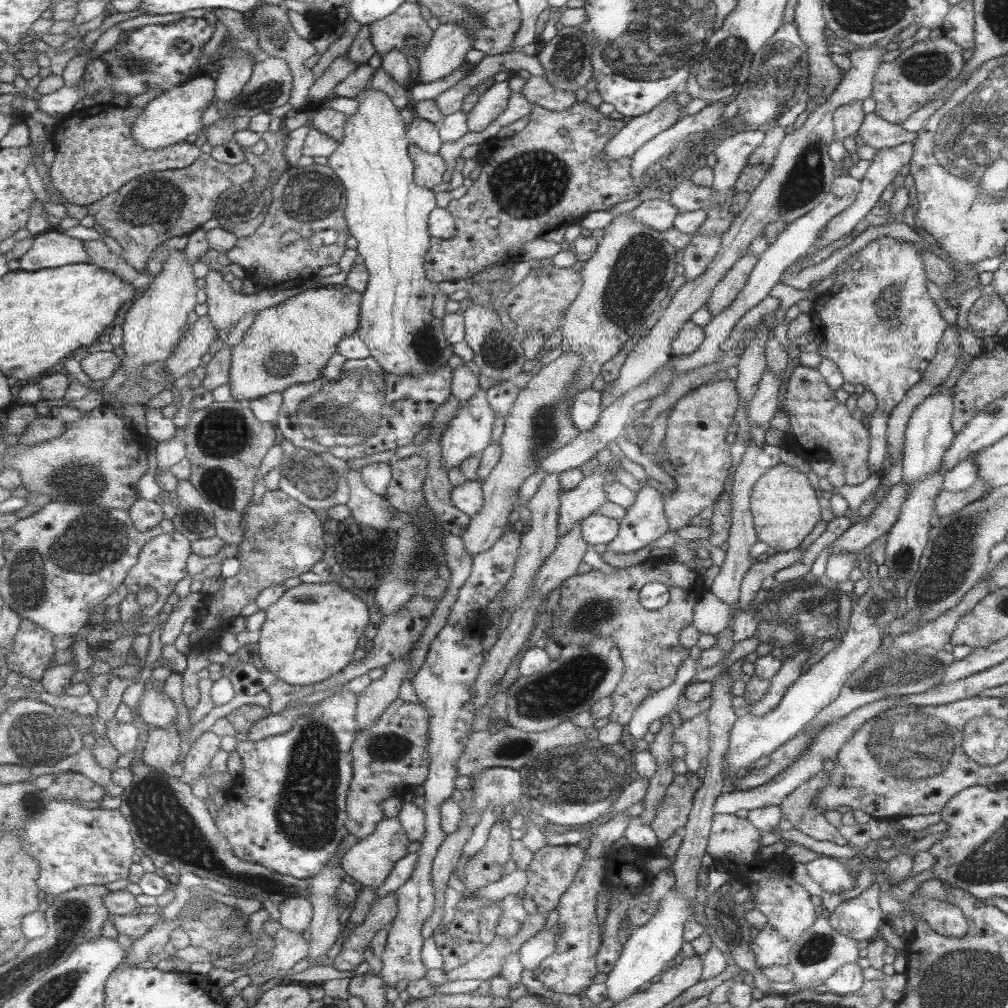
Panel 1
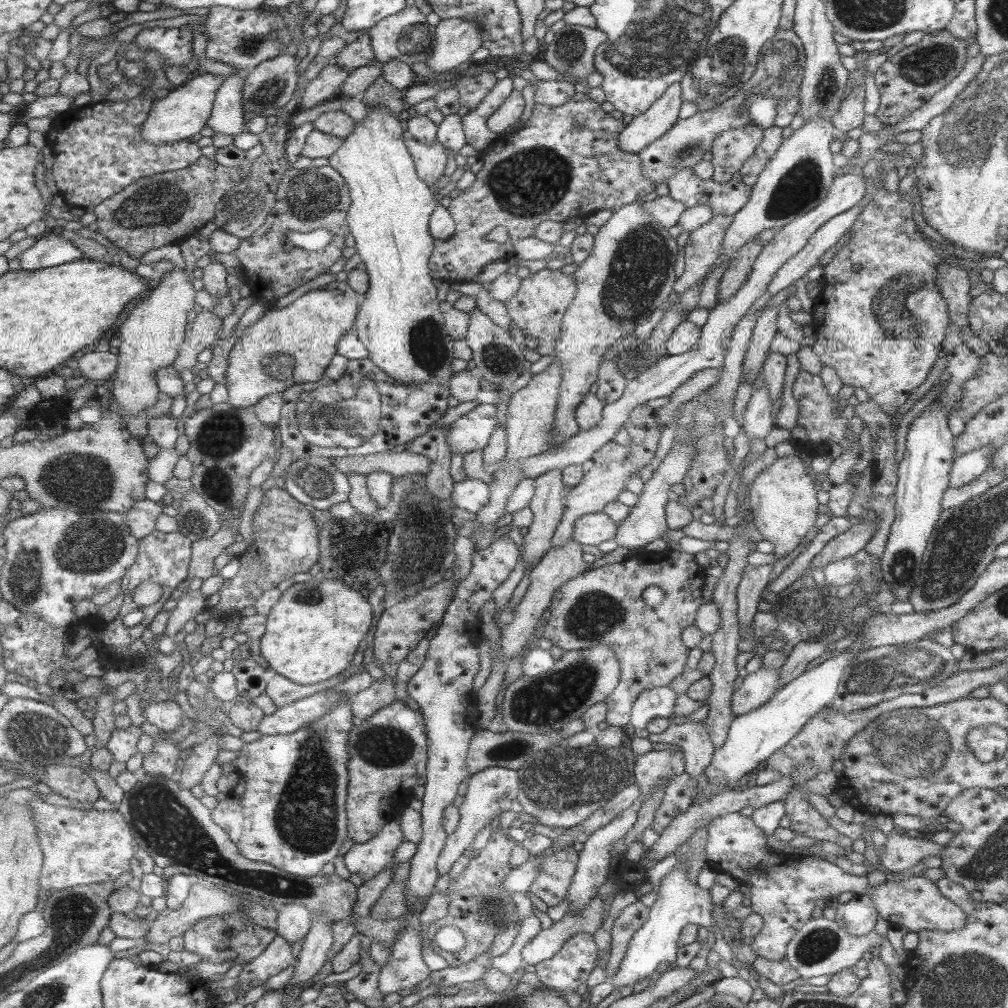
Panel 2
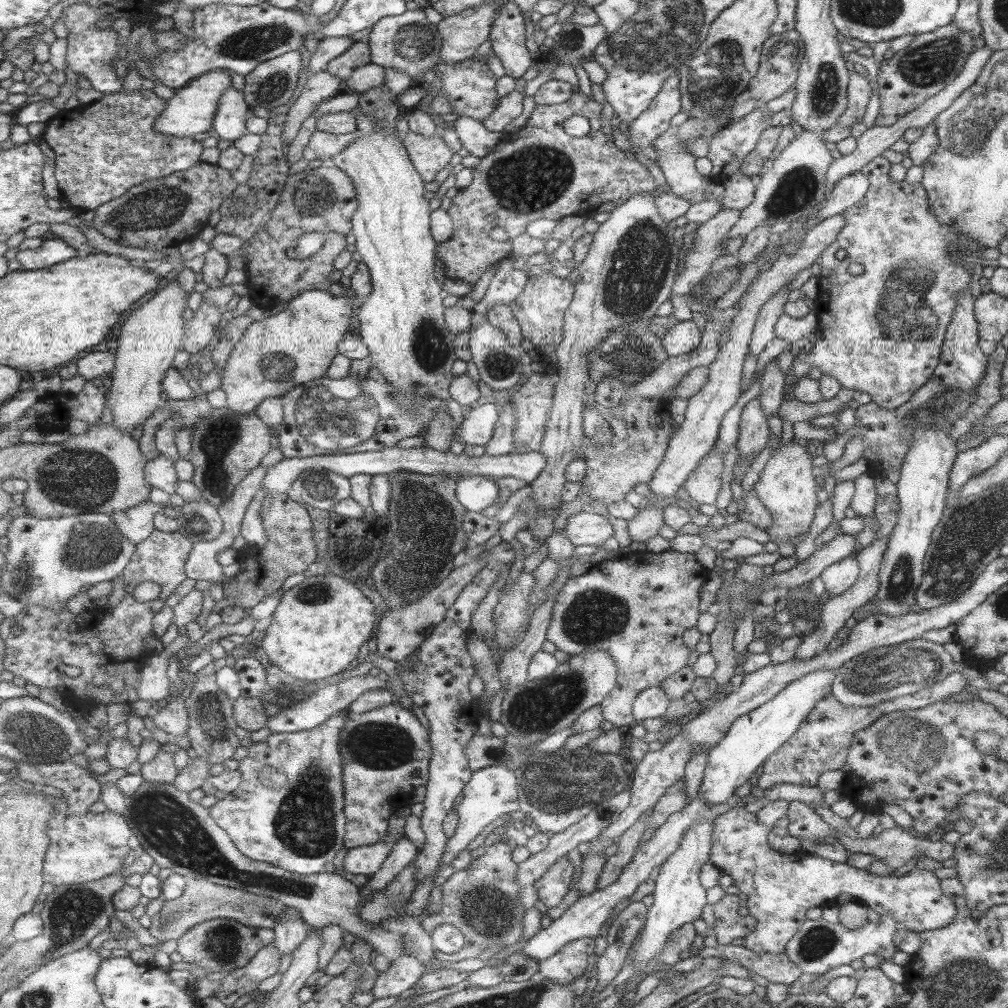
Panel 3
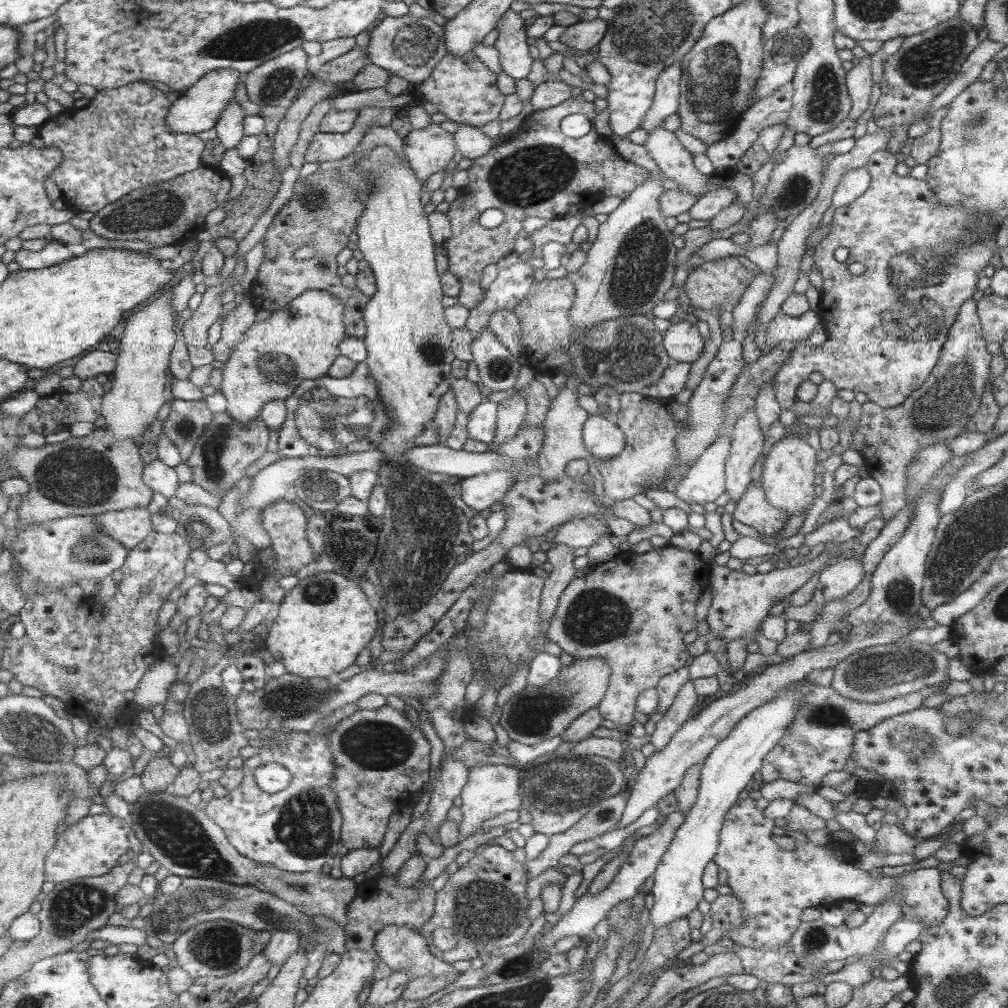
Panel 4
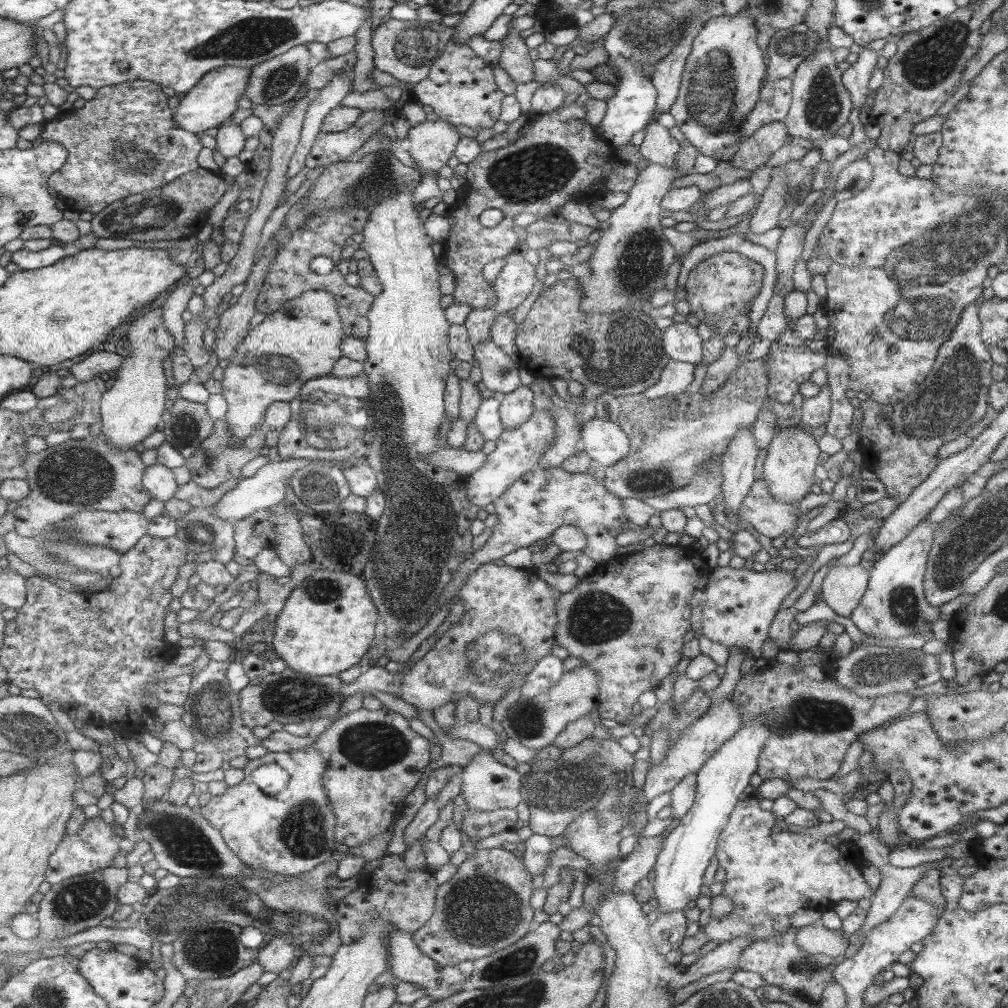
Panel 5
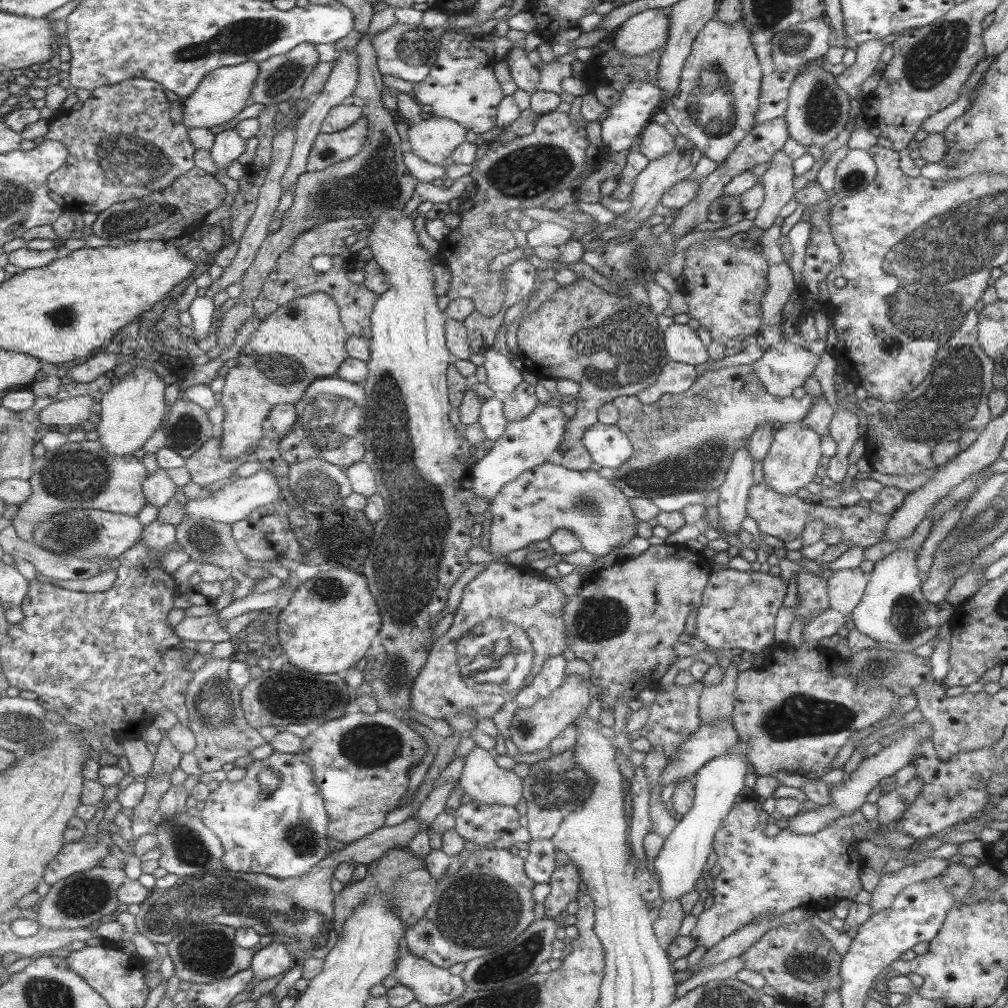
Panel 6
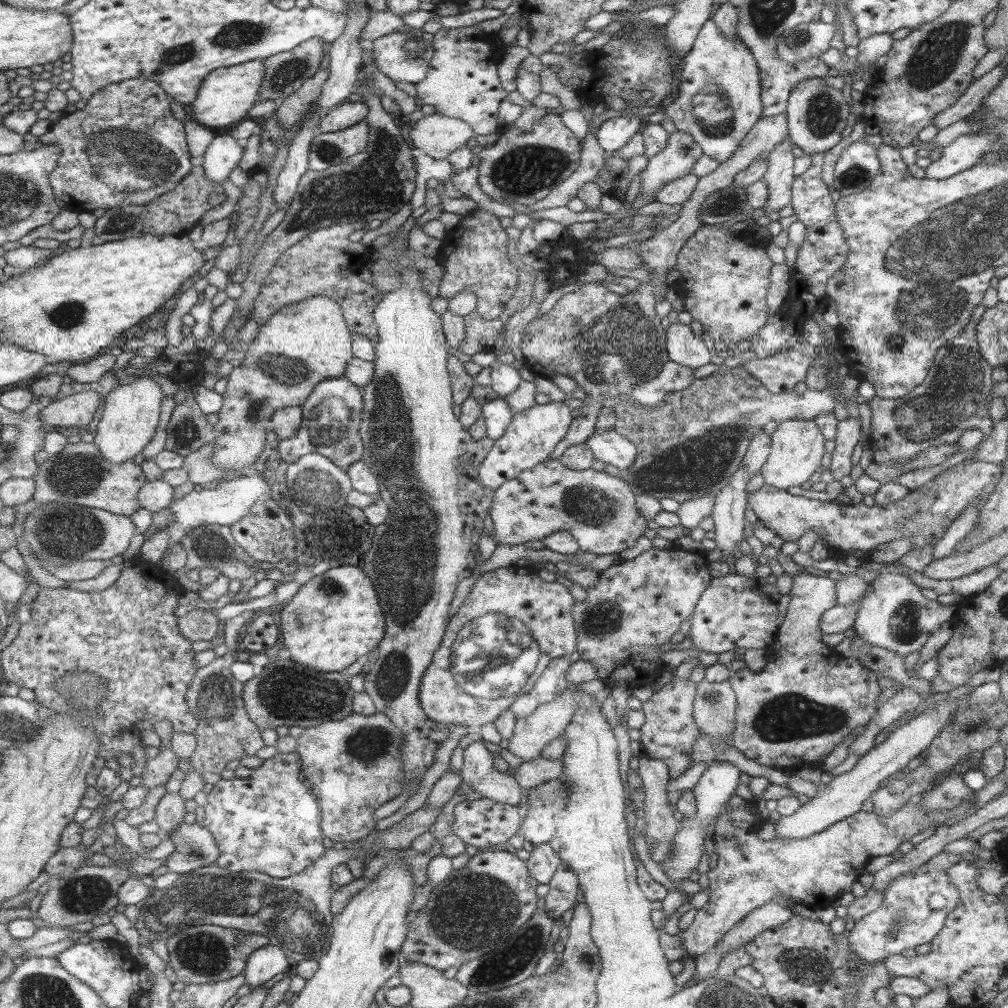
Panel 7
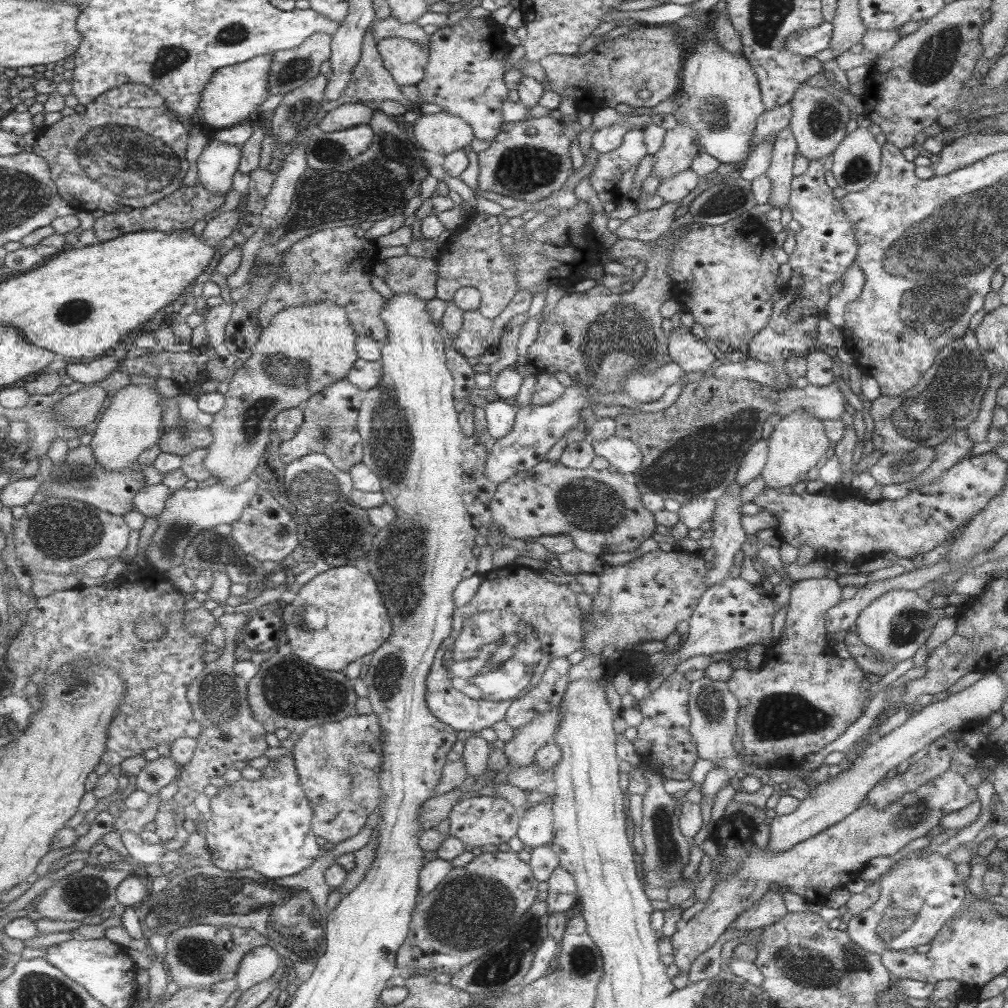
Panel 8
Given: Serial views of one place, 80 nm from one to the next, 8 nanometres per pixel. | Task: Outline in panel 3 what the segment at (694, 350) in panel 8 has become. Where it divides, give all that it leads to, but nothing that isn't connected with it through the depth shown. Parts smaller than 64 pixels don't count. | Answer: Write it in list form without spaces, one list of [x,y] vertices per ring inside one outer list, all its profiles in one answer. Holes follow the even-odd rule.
[[[679,321],[665,334],[663,343],[670,357],[692,353],[702,341],[701,328],[691,321]]]

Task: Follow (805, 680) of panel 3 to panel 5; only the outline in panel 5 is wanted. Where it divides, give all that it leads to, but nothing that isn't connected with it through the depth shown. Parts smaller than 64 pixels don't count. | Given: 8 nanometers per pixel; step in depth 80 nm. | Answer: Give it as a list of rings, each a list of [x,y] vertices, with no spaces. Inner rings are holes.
[[[759,714],[749,724],[741,726],[729,740],[725,741],[697,772],[698,794],[692,809],[680,818],[680,824],[666,837],[664,851],[660,852],[657,865],[655,890],[658,901],[654,915],[686,910],[687,906],[701,896],[704,876],[716,856],[720,838],[728,822],[728,816],[739,802],[739,794],[749,784],[749,776],[755,774],[758,756],[768,742],[770,730],[763,726],[765,716]]]

